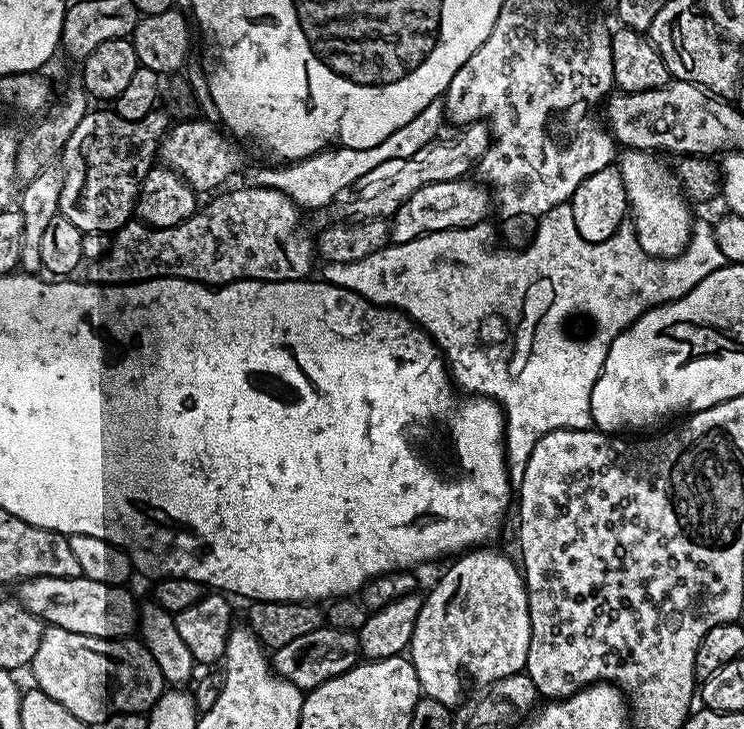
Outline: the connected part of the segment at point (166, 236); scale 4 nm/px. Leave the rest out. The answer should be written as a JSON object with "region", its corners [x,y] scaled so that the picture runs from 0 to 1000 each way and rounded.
{"region":[[[321,257],[313,263],[297,262],[290,266],[297,269],[286,267],[286,274],[276,285],[273,281],[262,296],[239,310],[204,313],[192,305],[173,305],[157,313],[149,320],[141,351],[112,364],[112,383],[120,390],[188,390],[194,384],[234,381],[281,392],[313,390],[317,384],[379,387],[415,383],[421,377],[422,329],[414,325],[413,316],[403,309],[405,287],[388,269],[367,258]]]}

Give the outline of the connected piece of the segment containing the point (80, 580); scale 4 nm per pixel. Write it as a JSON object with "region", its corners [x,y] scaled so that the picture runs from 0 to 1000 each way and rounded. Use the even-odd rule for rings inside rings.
{"region":[[[114,790],[99,793],[46,793],[44,796],[28,796],[20,802],[20,822],[40,842],[46,842],[58,850],[60,857],[83,864],[94,864],[99,870],[116,870],[121,875],[142,875],[144,878],[159,878],[172,875],[185,861],[185,827],[171,811],[171,805],[159,801],[144,801],[142,798],[126,798]]]}

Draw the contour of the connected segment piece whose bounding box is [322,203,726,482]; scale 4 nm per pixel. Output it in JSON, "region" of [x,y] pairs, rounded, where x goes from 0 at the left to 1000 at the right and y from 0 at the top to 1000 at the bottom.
{"region":[[[767,278],[753,280],[749,285],[741,285],[733,296],[724,298],[720,320],[715,324],[710,340],[700,346],[687,346],[683,340],[665,340],[656,331],[655,311],[641,310],[638,313],[612,313],[610,316],[594,316],[593,318],[581,318],[567,326],[556,326],[544,335],[534,335],[499,346],[492,354],[481,359],[454,359],[453,362],[441,362],[437,373],[433,374],[434,383],[449,392],[460,392],[472,401],[480,401],[487,409],[492,409],[500,417],[508,417],[513,422],[530,422],[534,428],[542,428],[559,440],[565,449],[573,454],[586,468],[593,483],[597,484],[597,492],[606,509],[608,520],[625,539],[638,540],[641,543],[653,543],[667,550],[677,562],[680,572],[680,624],[683,627],[683,639],[690,660],[696,661],[707,645],[707,634],[718,617],[718,612],[734,595],[739,595],[751,587],[793,587],[797,586],[797,543],[800,529],[806,514],[812,508],[815,488],[825,464],[836,453],[841,453],[847,446],[860,435],[866,428],[872,428],[875,422],[887,422],[891,417],[906,414],[949,376],[960,376],[960,370],[973,366],[976,361],[976,347],[968,340],[968,331],[962,328],[956,317],[941,318],[931,317],[929,329],[925,331],[923,340],[907,354],[883,354],[866,339],[859,322],[847,316],[848,311],[840,310],[825,320],[815,332],[790,332],[788,326],[777,318],[777,305],[772,302],[772,288]]]}

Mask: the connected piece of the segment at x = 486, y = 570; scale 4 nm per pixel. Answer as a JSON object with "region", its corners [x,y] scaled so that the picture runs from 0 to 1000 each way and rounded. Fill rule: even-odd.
{"region":[[[661,749],[625,756],[606,770],[609,774],[593,787],[591,797],[573,812],[567,837],[562,837],[562,853],[556,853],[551,885],[551,904],[570,955],[612,973],[621,960],[624,927],[641,933],[648,941],[657,941],[669,931],[696,926],[708,918],[712,892],[710,807],[704,802],[700,775],[690,768],[665,757]]]}

